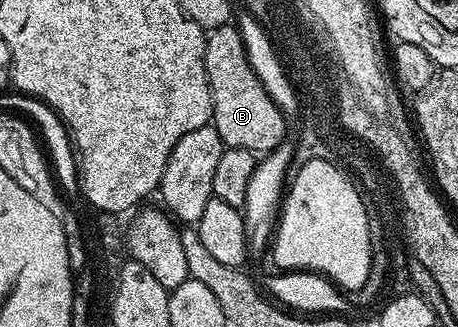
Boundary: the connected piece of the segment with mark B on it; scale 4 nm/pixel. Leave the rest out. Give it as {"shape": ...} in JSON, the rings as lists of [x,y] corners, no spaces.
{"shape":[[[236,24],[208,30],[205,38],[205,70],[213,104],[211,123],[219,131],[223,144],[230,149],[246,149],[258,155],[281,148],[281,141],[286,135],[286,114],[264,89],[259,75],[255,75]]]}

